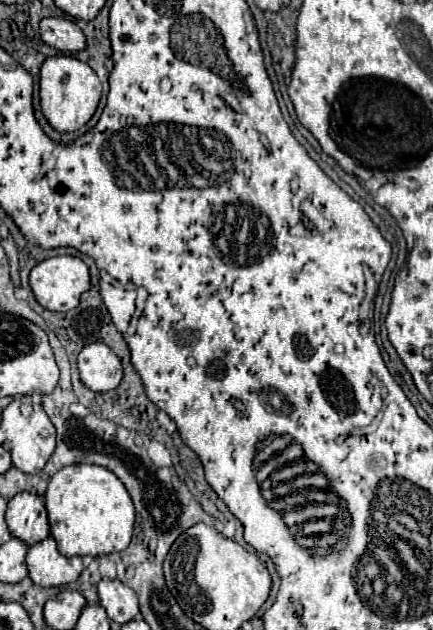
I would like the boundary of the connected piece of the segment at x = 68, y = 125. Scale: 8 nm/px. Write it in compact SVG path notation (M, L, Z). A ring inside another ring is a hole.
M64 54L50 56L40 68L40 106L42 114L58 132L74 132L82 128L96 112L100 102L100 80L96 72L82 60Z

